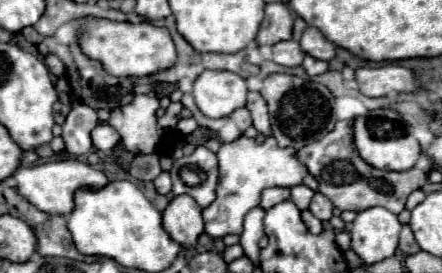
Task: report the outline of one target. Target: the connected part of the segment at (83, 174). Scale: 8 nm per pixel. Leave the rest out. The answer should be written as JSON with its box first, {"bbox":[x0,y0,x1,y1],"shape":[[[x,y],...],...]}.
{"bbox":[16,158,110,216],"shape":[[[74,158],[60,162],[46,162],[32,168],[20,166],[16,172],[16,180],[18,180],[18,192],[22,192],[22,196],[26,196],[36,208],[48,214],[64,214],[64,216],[68,216],[74,210],[74,192],[78,188],[102,190],[110,182],[102,170],[96,170],[90,164],[78,162]]]}

